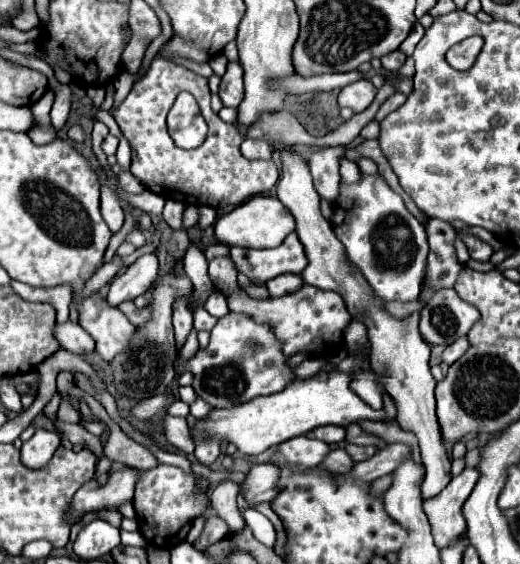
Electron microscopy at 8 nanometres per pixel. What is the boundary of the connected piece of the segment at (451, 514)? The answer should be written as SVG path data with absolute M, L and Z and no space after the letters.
M464 468L462 474L450 480L450 484L434 498L424 500L424 512L432 524L434 542L440 548L464 538L466 520L462 518L462 504L470 496L474 482L478 480L476 468Z

